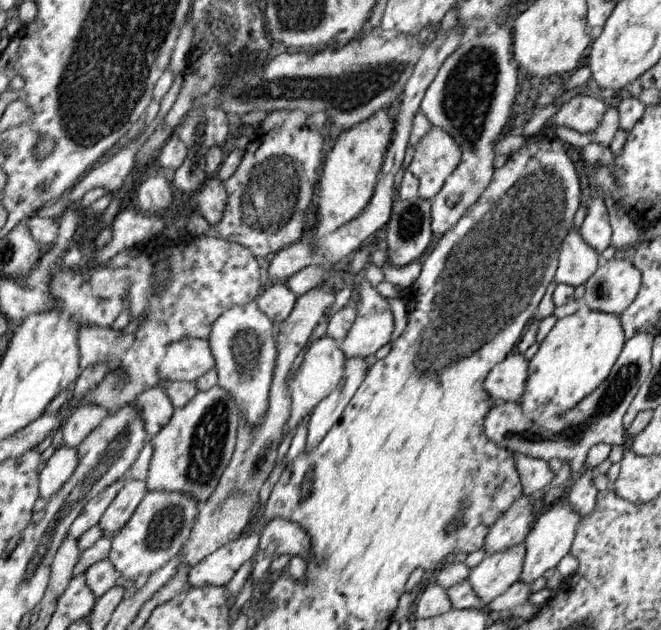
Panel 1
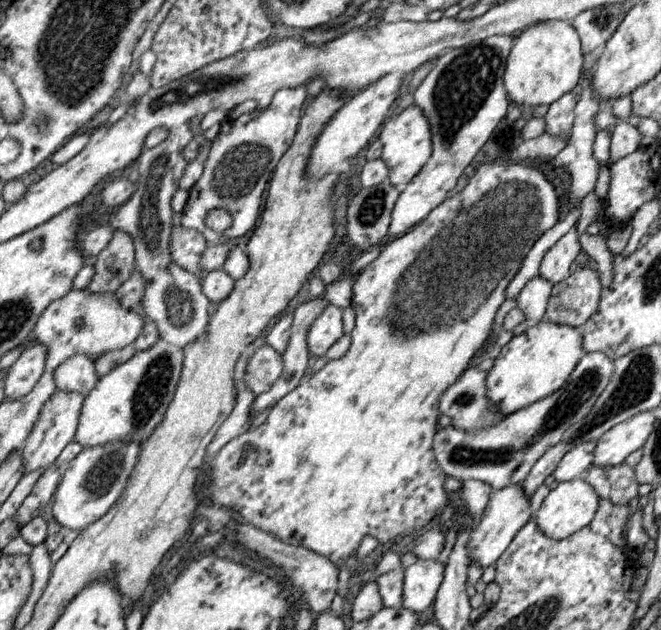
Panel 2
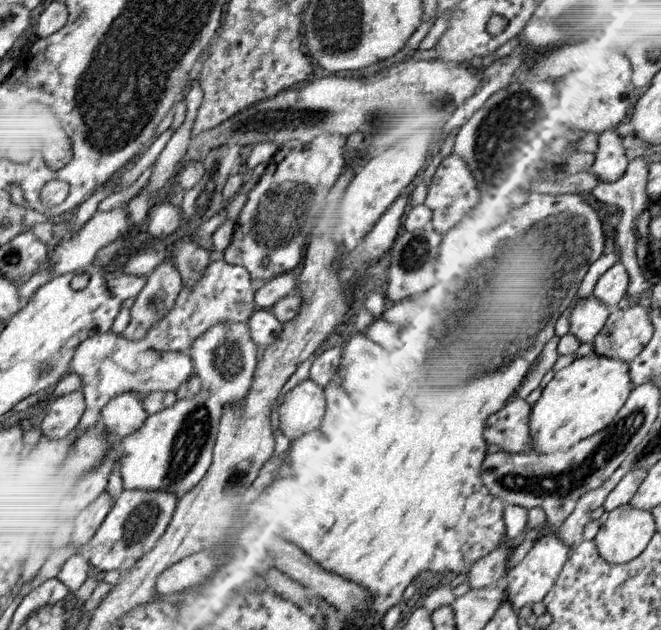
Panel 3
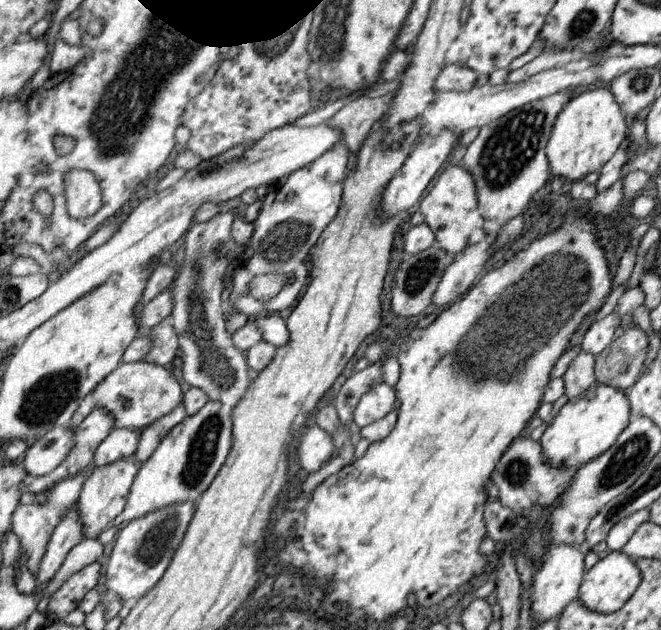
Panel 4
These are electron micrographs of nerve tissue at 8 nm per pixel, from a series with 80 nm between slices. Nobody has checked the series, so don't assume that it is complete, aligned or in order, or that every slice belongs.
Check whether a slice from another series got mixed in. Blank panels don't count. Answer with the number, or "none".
none

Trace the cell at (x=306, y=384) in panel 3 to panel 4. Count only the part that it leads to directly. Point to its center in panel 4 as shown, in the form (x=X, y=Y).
(x=315, y=448)

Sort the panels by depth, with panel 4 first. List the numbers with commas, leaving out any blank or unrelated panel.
4, 2, 3, 1

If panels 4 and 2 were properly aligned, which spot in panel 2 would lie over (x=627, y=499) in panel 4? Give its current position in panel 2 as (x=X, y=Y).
(x=579, y=432)

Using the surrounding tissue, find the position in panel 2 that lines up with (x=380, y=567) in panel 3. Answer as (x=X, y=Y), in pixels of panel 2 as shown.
(x=330, y=538)

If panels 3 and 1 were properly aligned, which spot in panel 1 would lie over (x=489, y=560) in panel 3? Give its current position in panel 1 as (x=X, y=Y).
(x=502, y=521)

